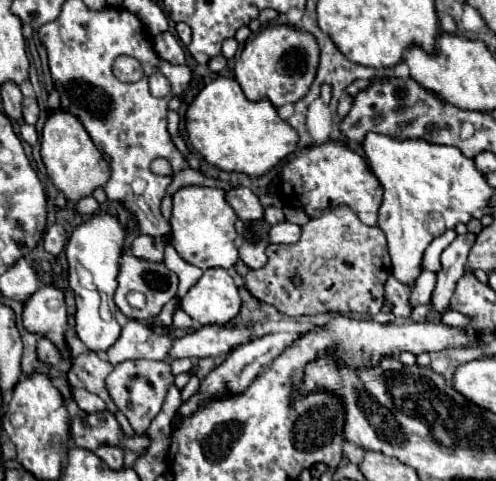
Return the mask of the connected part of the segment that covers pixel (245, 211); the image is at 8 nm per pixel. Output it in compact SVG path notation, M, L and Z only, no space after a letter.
M236 187L236 189L228 191L226 199L242 221L264 219L264 207L262 207L260 199L248 187Z

